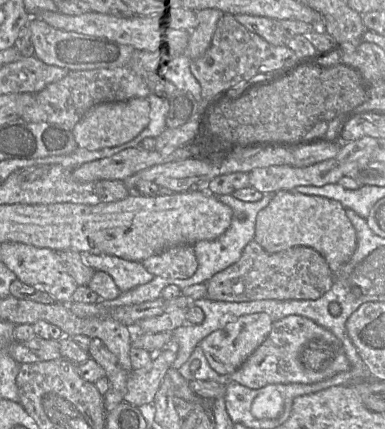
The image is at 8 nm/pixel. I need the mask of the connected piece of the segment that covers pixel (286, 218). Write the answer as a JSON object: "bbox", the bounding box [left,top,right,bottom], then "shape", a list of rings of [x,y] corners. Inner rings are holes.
{"bbox":[254,190,357,273],"shape":[[[292,190],[274,193],[269,205],[258,213],[254,239],[271,254],[295,246],[313,248],[325,258],[333,273],[351,258],[357,246],[355,229],[340,202]]]}

